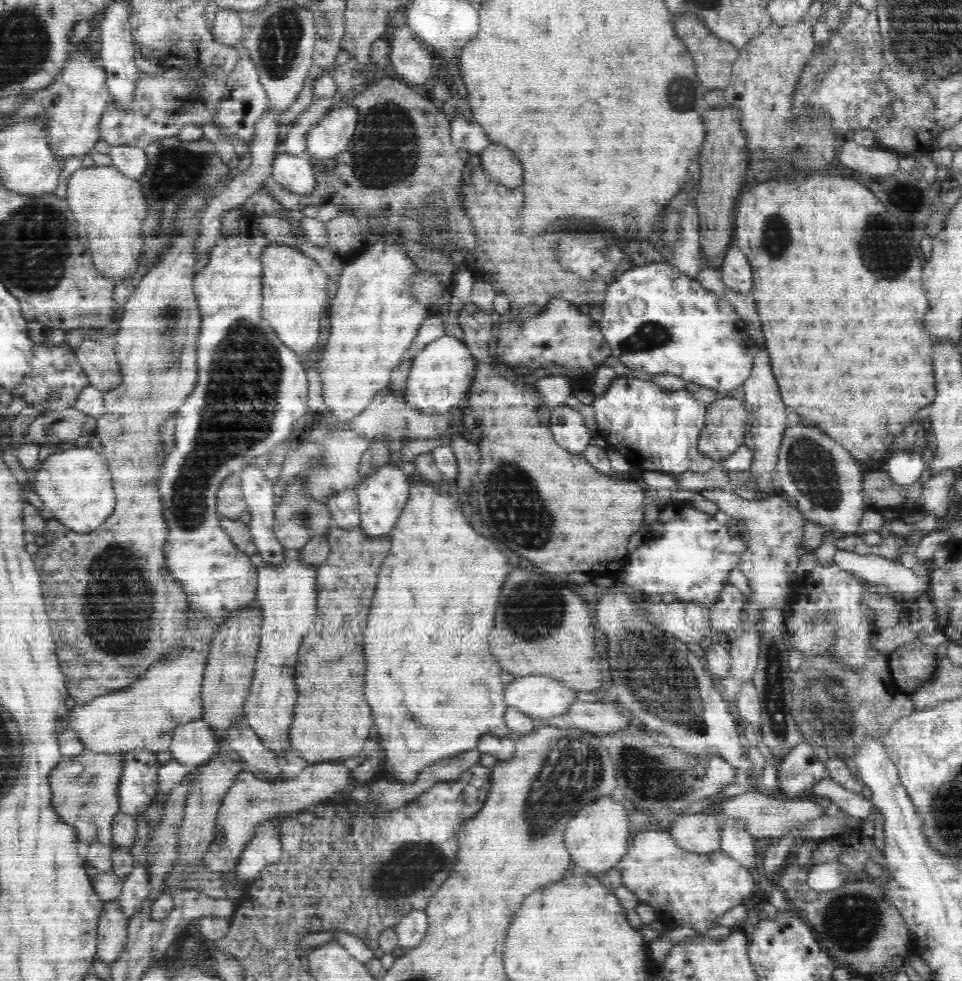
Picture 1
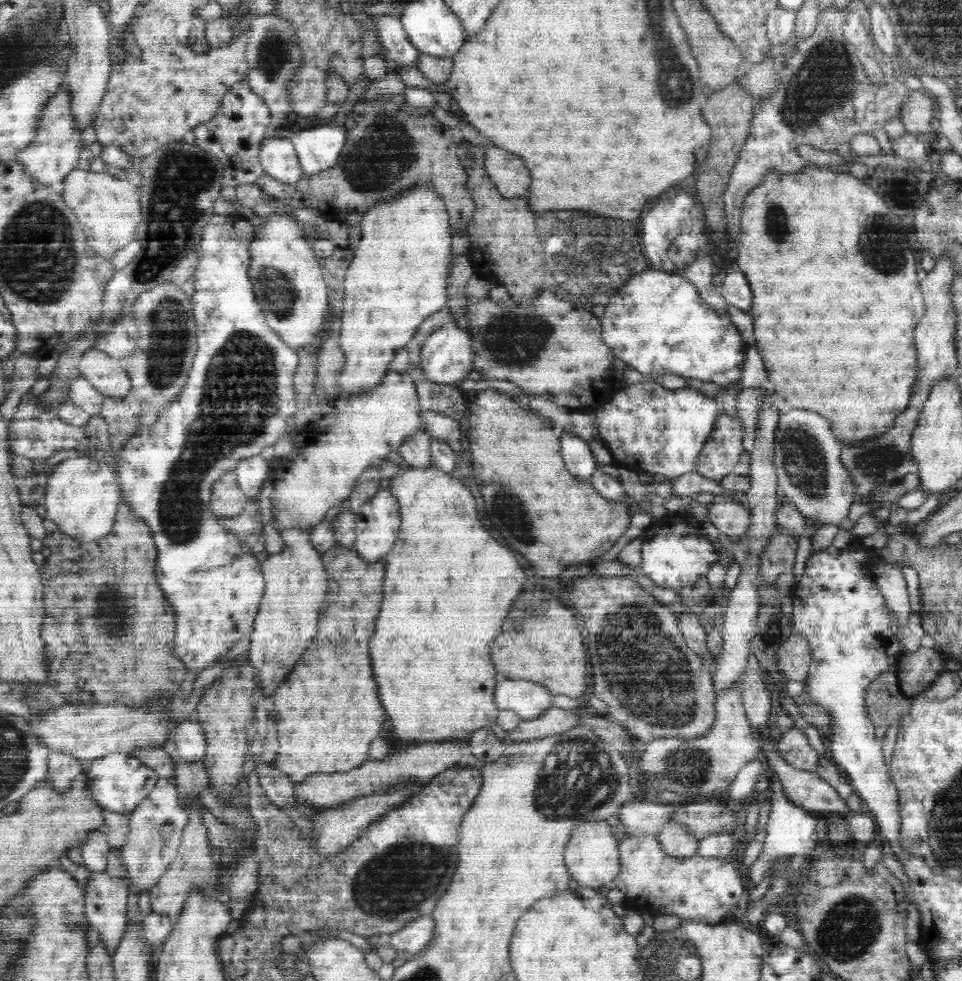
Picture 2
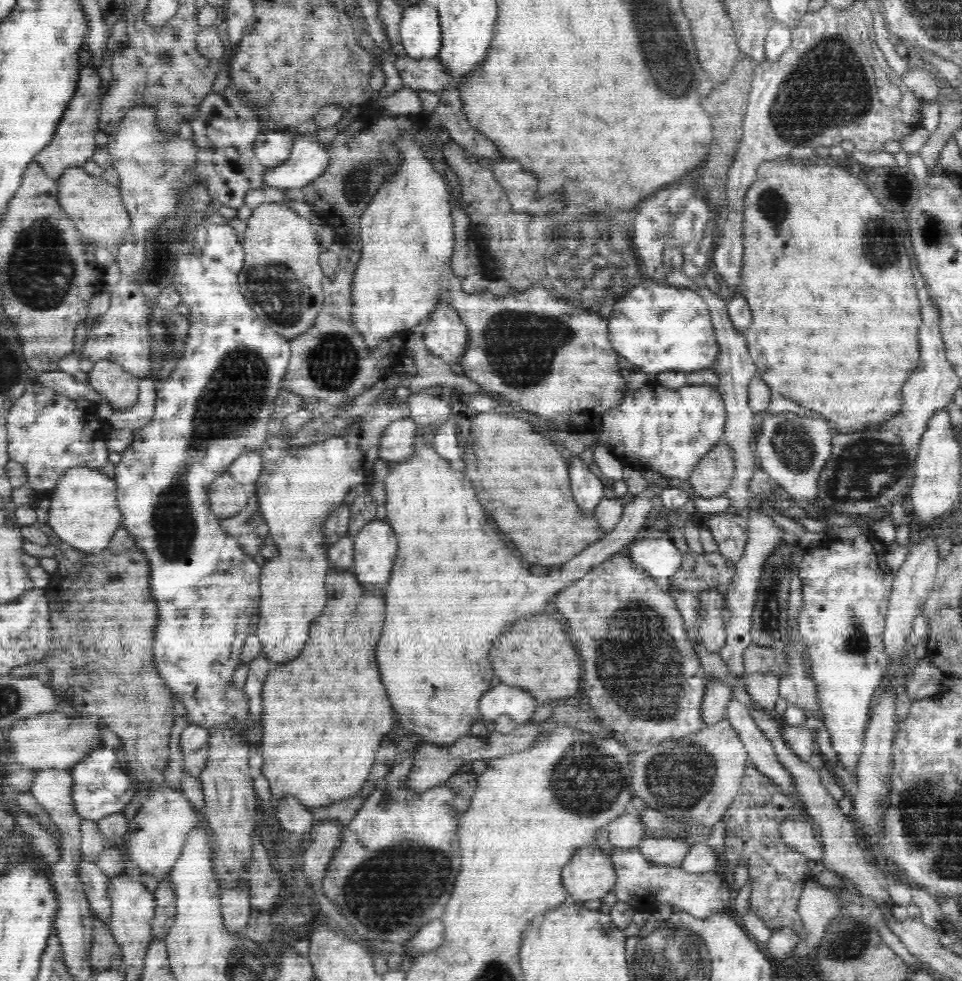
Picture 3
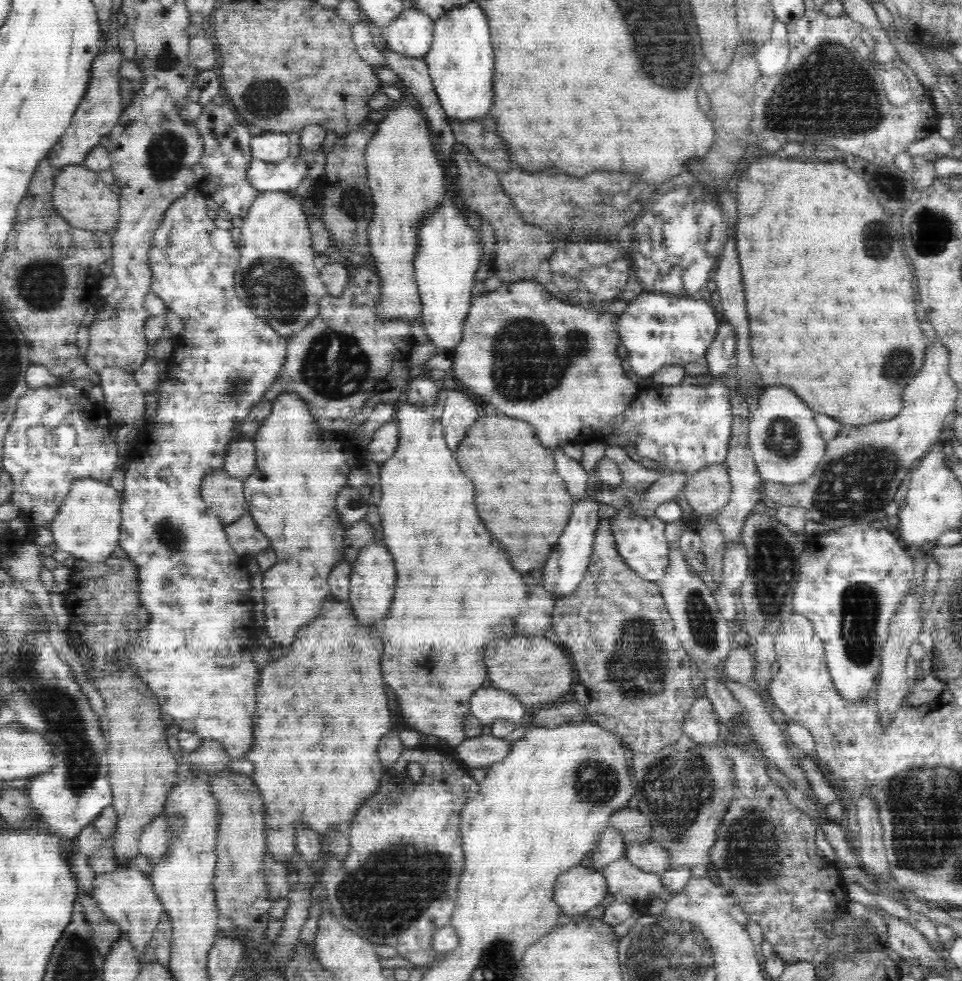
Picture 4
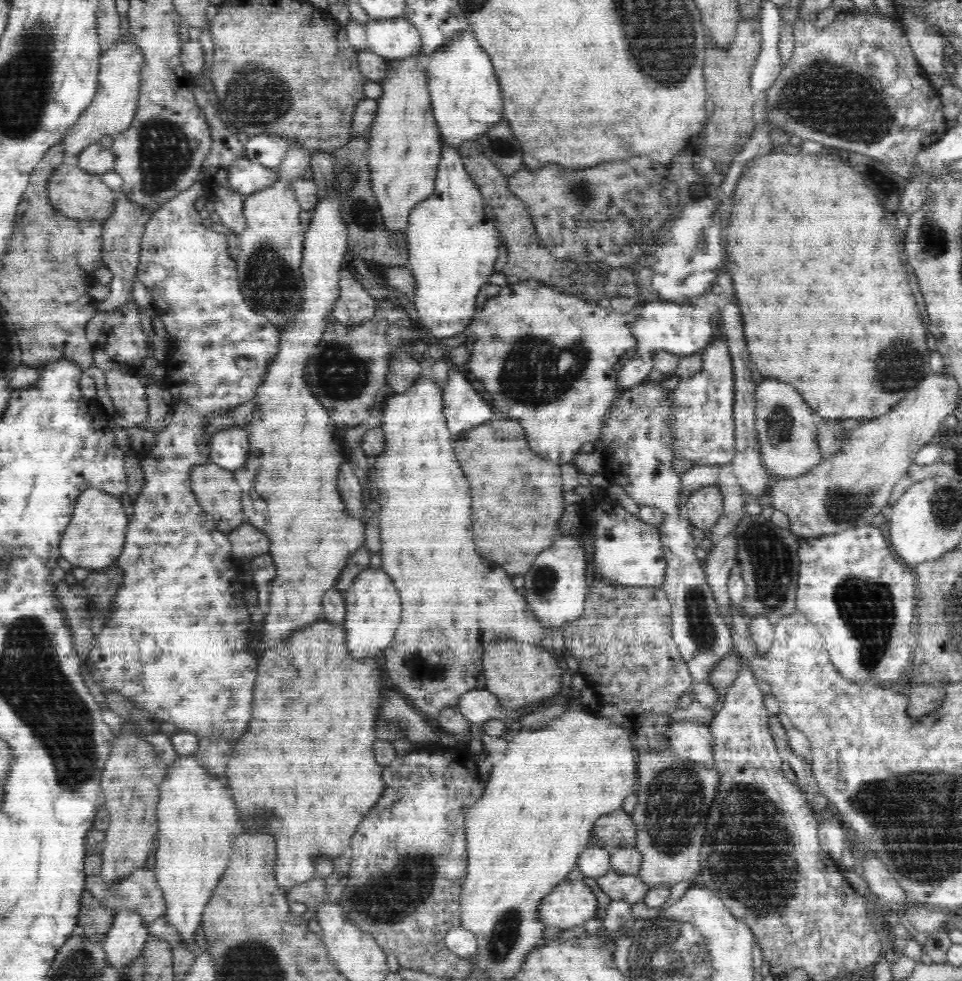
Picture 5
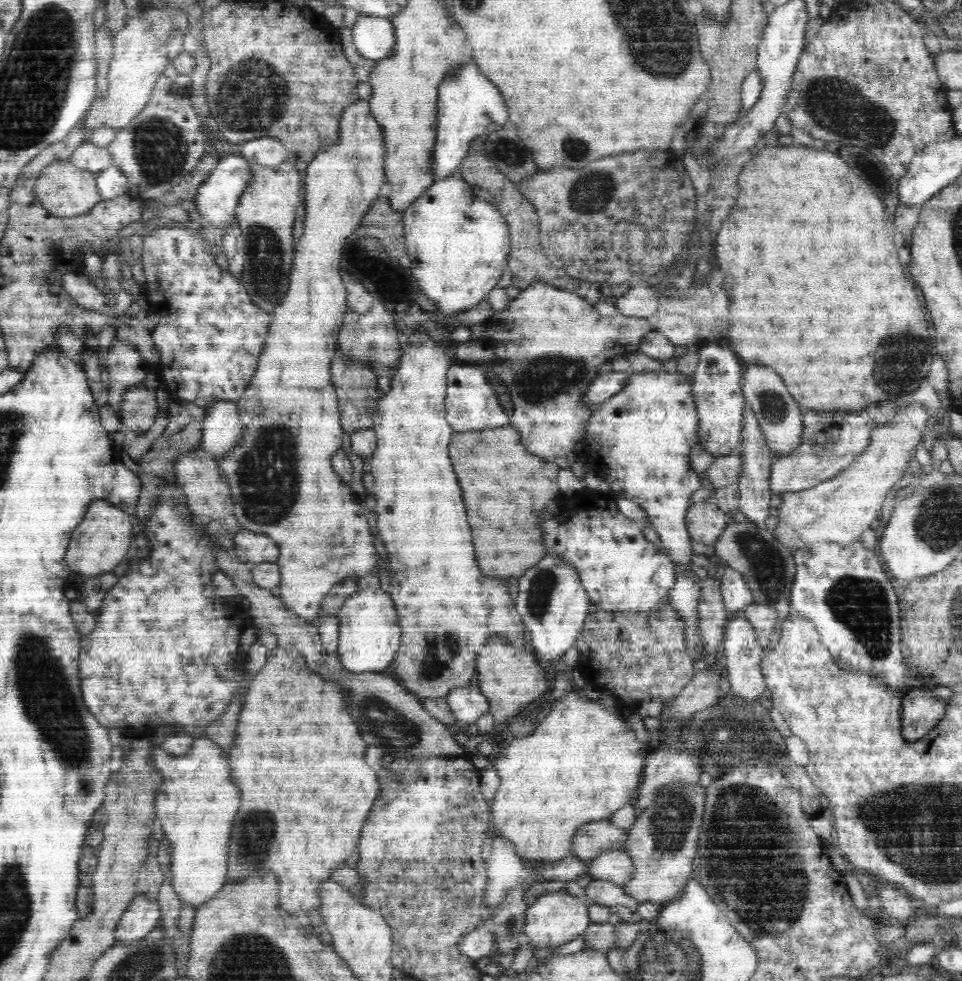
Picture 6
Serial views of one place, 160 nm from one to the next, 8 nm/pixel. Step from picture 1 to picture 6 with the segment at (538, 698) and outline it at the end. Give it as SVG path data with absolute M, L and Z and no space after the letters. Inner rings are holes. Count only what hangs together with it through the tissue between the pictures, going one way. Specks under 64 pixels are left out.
M478 688L454 689L445 697L455 720L459 720L462 726L476 723L489 712L489 701Z

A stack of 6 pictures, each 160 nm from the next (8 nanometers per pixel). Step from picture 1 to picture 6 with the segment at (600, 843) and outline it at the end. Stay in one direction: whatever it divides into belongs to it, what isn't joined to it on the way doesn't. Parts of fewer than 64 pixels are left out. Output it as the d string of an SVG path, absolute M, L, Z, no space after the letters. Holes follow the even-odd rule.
M554 891L554 894L543 893L526 909L524 933L528 942L537 948L547 946L559 947L570 940L578 938L590 926L589 912L586 906L566 891Z

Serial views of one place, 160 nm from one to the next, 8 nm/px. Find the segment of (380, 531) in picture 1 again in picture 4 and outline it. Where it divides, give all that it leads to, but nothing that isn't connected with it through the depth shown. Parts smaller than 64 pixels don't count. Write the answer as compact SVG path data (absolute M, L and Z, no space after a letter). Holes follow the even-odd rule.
M371 541L362 549L350 575L349 604L352 604L354 616L358 616L358 624L376 624L376 620L382 620L390 610L394 598L396 570L394 570L394 560L390 552L384 548L383 542Z

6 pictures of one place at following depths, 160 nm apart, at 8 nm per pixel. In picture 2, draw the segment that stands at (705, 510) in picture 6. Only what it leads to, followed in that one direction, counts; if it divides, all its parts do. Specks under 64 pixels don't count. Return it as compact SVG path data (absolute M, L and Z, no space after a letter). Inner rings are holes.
M721 411L716 416L714 429L704 442L695 470L720 485L722 478L734 473L736 464L744 454L742 438L745 435L741 419Z

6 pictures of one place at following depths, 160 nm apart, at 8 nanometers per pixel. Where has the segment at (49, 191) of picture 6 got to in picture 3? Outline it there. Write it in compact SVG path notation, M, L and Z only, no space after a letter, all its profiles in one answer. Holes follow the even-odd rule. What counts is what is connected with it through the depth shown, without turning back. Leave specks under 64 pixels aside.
M82 166L70 167L57 180L58 202L62 205L65 213L74 220L79 234L94 246L103 247L114 251L123 243L123 236L130 226L129 213L121 199L120 188L110 185L102 176L92 176Z

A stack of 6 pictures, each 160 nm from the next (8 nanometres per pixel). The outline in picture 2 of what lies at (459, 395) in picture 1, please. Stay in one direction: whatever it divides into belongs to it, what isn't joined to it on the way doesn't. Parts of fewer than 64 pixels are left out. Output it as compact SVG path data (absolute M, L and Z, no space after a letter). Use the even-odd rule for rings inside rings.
M455 320L436 328L422 345L420 363L418 364L421 368L421 376L434 384L448 385L448 387L458 386L468 378L468 374L473 370L475 354L471 342L469 332L458 326Z

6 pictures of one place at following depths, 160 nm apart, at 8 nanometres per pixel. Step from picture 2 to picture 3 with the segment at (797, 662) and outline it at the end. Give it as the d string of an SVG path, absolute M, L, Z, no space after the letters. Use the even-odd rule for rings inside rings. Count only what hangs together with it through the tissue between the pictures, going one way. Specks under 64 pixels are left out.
M750 645L743 651L745 676L755 672L778 671L780 674L789 666L785 652L774 652L771 647Z

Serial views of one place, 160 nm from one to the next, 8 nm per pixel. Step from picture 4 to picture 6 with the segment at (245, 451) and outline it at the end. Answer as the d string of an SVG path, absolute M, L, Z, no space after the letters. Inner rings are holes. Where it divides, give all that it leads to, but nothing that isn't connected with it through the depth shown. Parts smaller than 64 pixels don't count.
M218 403L205 406L200 448L214 453L217 457L227 455L240 439L243 423L236 403Z

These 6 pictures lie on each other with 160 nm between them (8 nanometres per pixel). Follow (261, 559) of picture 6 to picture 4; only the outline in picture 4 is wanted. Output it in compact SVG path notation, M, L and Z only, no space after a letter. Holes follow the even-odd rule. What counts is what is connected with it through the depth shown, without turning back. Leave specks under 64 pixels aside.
M250 514L242 516L230 525L226 525L225 532L230 546L238 557L256 557L262 550L270 546L269 539L261 532Z

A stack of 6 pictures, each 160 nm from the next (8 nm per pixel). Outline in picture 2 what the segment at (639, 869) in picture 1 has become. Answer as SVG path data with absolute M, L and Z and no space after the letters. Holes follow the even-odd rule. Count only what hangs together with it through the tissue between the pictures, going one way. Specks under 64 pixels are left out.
M636 836L621 840L620 870L612 886L622 890L629 909L644 913L649 919L660 914L676 914L682 920L718 925L732 912L744 894L738 870L728 858L670 856L655 837Z

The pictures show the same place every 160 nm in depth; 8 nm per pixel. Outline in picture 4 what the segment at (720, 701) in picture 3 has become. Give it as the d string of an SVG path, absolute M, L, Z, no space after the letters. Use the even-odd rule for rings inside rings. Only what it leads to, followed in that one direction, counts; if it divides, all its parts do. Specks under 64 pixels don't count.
M699 696L686 713L684 735L695 743L711 748L718 742L718 722L709 697Z

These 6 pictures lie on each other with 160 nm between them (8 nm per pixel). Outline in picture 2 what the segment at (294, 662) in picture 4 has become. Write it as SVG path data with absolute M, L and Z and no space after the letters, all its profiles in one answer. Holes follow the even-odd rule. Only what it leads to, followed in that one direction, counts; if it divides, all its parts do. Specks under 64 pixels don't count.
M335 543L330 551L321 554L328 572L328 594L322 604L318 634L302 656L302 662L294 664L294 674L286 678L286 684L274 694L274 726L278 732L278 751L273 767L290 777L292 783L305 782L312 774L352 771L368 761L368 749L386 722L386 712L378 704L378 688L374 688L374 674L370 664L368 642L374 632L374 620L382 606L384 564L368 564L353 548L342 548Z

